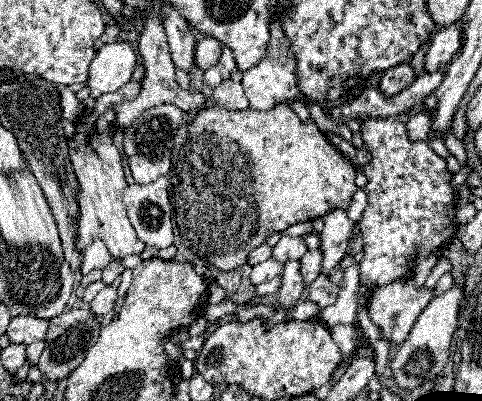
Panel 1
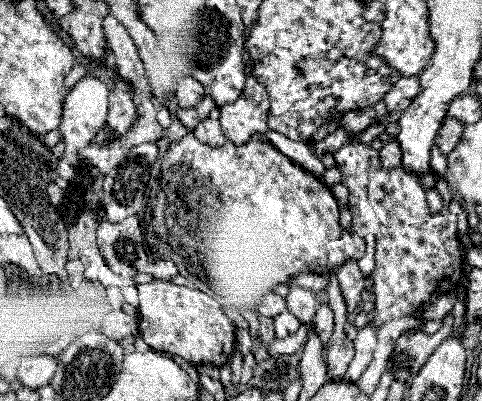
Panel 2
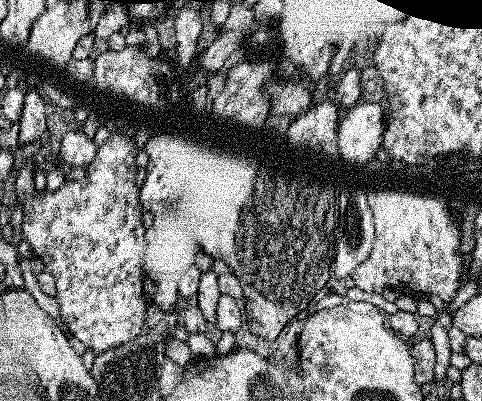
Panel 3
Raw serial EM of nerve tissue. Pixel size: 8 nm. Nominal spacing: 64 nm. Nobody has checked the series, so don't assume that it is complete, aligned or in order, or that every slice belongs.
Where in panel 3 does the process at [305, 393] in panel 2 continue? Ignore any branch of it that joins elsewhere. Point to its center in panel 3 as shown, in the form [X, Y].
[207, 292]

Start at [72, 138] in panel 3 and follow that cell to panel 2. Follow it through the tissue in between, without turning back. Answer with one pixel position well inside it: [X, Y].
[391, 156]

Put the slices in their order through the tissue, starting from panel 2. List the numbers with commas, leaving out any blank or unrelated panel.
2, 1, 3

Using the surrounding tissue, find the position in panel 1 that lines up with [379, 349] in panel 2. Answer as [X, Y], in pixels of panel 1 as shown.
[361, 302]

